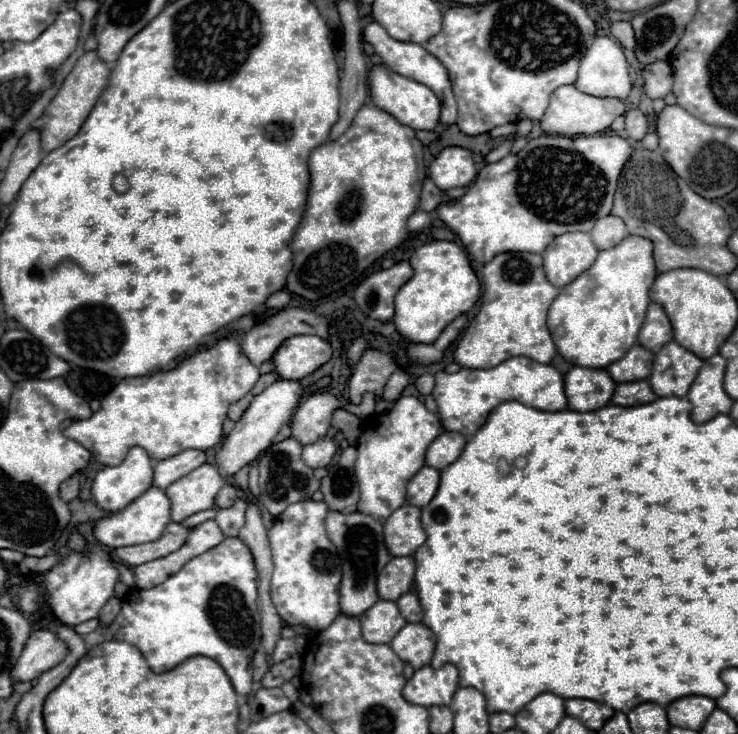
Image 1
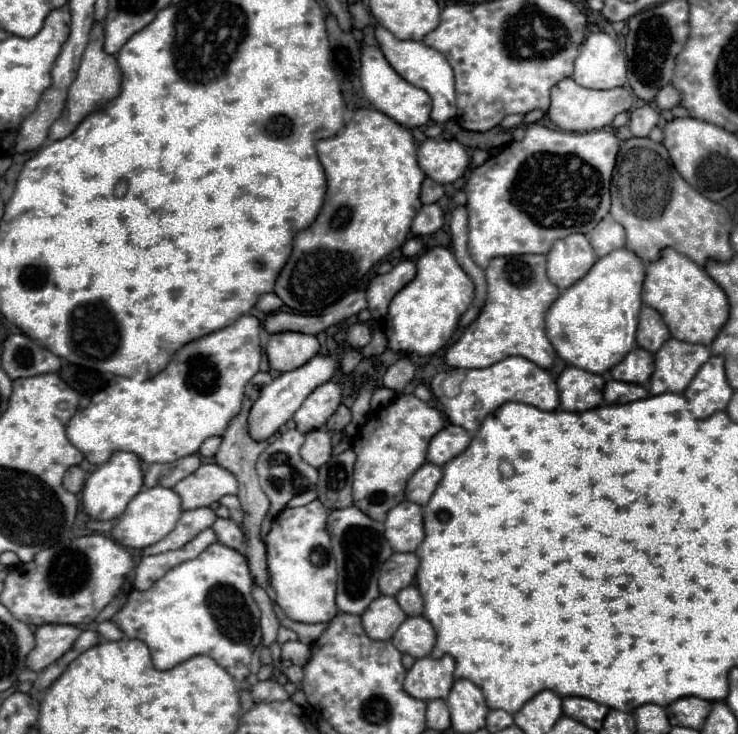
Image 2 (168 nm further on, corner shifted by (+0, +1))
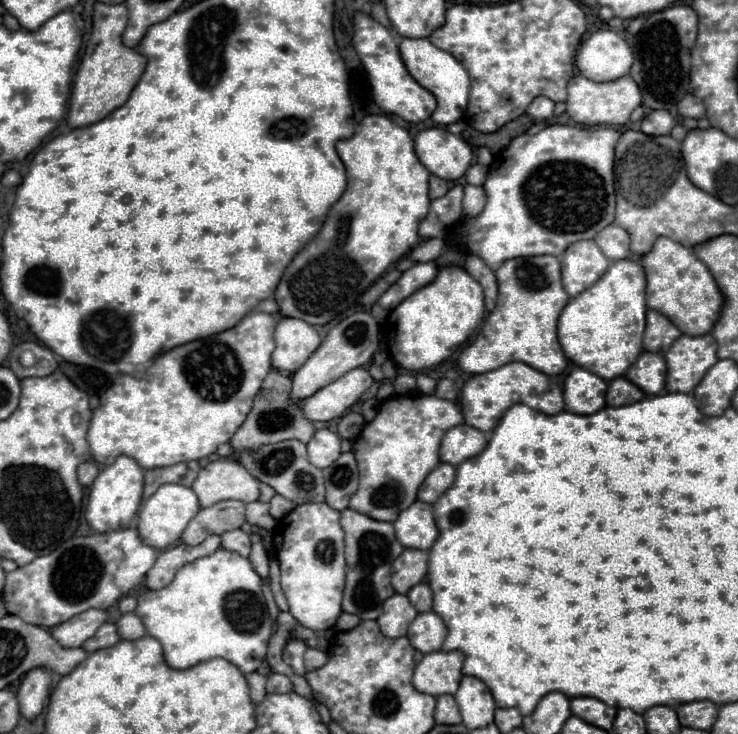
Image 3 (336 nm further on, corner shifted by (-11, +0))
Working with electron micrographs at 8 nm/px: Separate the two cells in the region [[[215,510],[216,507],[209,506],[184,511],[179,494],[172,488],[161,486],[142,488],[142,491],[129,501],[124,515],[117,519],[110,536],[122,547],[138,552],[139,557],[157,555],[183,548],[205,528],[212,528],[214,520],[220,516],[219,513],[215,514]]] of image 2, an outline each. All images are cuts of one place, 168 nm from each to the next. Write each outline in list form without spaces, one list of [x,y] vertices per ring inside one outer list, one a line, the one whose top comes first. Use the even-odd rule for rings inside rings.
[[[161,486],[142,488],[142,491],[129,501],[124,515],[117,519],[110,536],[122,547],[138,552],[167,536],[176,527],[183,511],[179,494],[172,488]]]
[[[209,506],[183,511],[176,527],[158,543],[138,551],[139,557],[157,555],[165,553],[165,551],[183,548],[185,544],[195,539],[205,528],[212,528],[214,520],[217,520],[220,516],[219,513],[215,514],[215,510],[217,510],[216,507]]]

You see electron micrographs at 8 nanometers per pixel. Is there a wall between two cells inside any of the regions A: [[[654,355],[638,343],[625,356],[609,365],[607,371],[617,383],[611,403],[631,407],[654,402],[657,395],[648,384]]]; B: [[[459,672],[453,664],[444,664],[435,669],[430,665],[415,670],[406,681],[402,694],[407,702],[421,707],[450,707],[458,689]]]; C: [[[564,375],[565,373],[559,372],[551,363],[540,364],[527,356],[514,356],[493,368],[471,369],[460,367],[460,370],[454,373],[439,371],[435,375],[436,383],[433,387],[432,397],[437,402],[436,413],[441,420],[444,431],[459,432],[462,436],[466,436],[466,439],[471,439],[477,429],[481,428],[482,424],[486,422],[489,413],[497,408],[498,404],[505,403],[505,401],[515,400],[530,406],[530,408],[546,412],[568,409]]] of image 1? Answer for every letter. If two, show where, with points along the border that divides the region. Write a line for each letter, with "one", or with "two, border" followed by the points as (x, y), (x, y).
A: two, border (647, 379), (632, 381), (617, 383)
B: one
C: one

